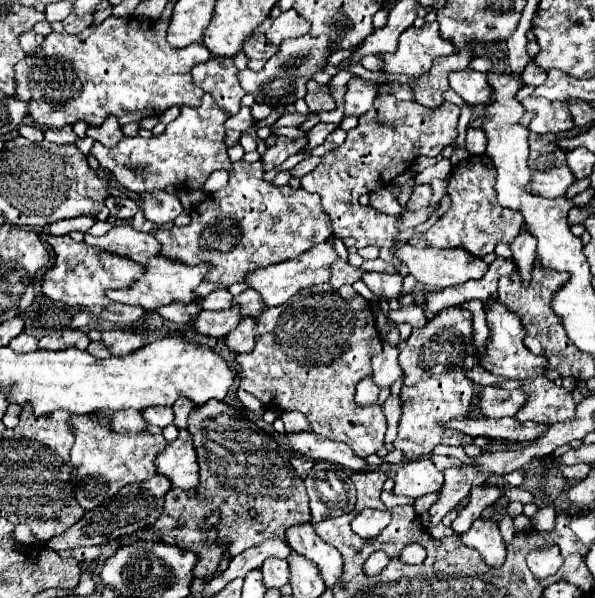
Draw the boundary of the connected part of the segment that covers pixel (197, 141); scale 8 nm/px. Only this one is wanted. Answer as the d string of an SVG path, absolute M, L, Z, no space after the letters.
M205 94L201 106L183 106L177 120L169 122L165 132L151 138L123 136L115 148L93 144L91 154L99 160L103 170L109 170L117 184L131 192L165 190L169 184L177 190L201 190L205 180L215 170L229 170L231 160L225 146L225 120L229 114Z

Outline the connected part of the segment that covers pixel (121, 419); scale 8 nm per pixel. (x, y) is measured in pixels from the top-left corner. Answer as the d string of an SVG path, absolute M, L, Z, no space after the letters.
M121 410L121 412L111 412L109 418L113 420L113 430L125 430L125 432L141 432L147 428L147 420L143 420L141 412L137 410Z

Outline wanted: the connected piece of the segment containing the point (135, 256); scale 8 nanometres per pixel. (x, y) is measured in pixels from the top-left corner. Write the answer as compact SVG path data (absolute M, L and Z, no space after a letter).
M129 224L115 226L105 236L93 236L85 234L85 242L89 246L97 246L101 250L111 250L117 256L125 256L129 260L135 260L137 264L145 264L151 256L157 256L159 242L153 234L141 234L133 230Z

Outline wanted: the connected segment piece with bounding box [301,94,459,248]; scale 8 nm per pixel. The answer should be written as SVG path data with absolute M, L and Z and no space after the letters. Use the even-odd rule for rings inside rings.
M391 94L377 96L373 110L363 114L359 126L347 132L345 144L321 156L321 164L301 178L301 188L321 196L323 208L333 220L335 238L343 240L347 248L391 248L399 240L399 216L387 216L373 208L363 208L359 196L389 186L413 164L415 158L429 156L425 148L435 150L433 156L437 156L444 147L454 145L458 121L459 106L447 101L436 109L429 109L418 103L399 102ZM429 126L436 126L436 132L429 132ZM425 134L436 134L436 142L429 142L433 138L425 138Z

